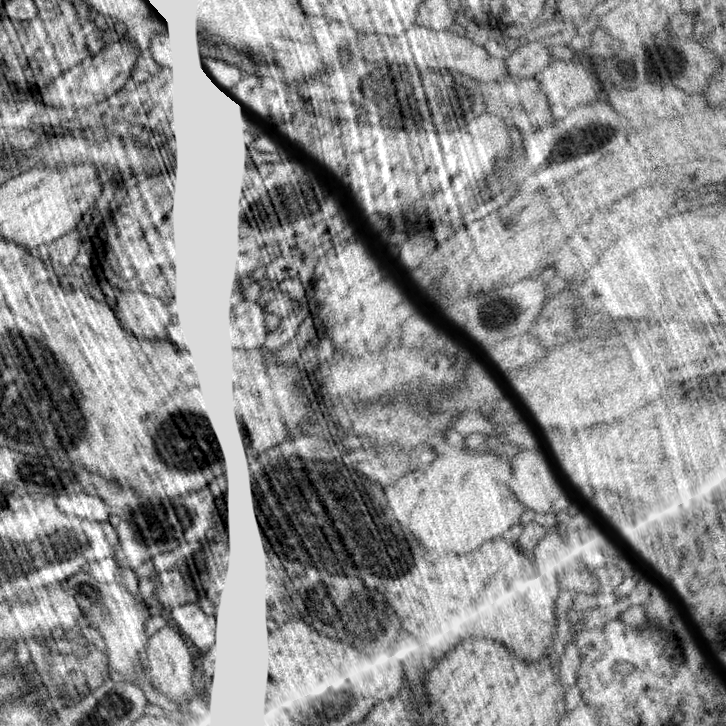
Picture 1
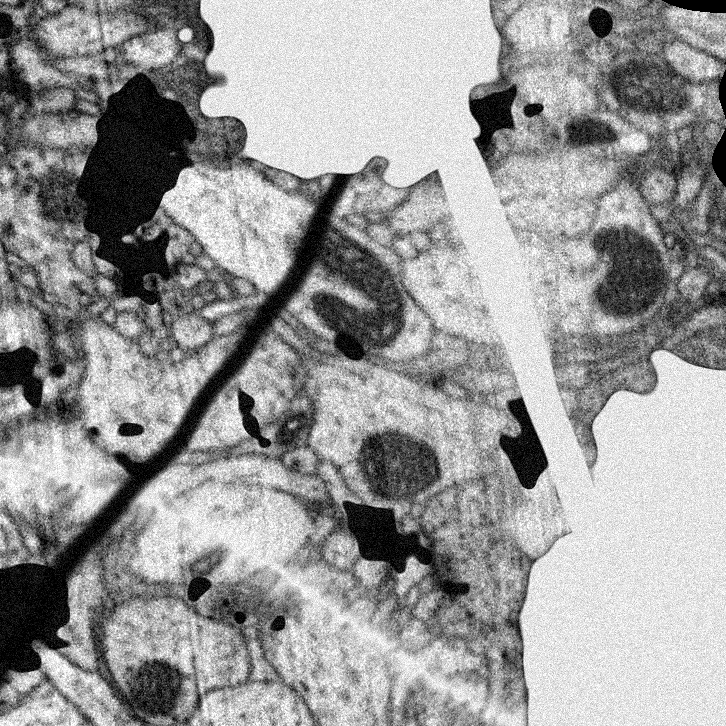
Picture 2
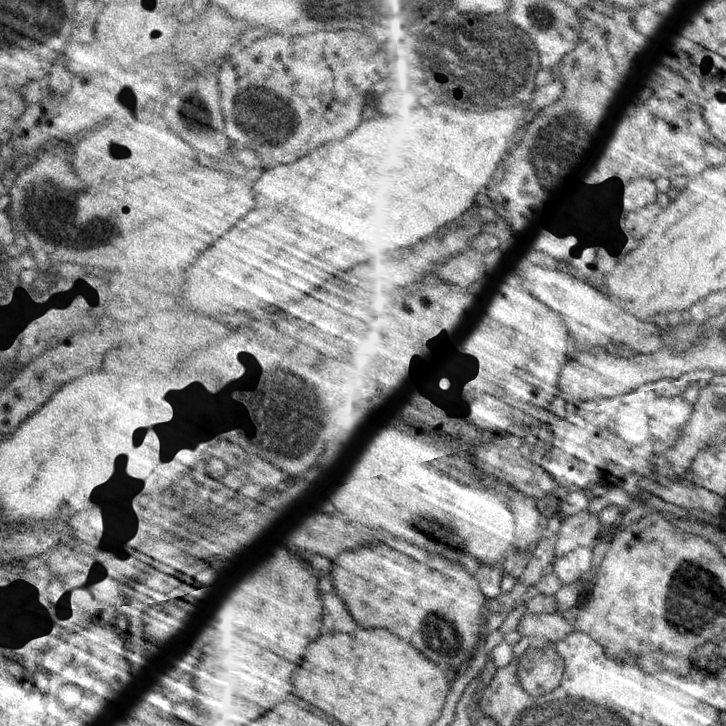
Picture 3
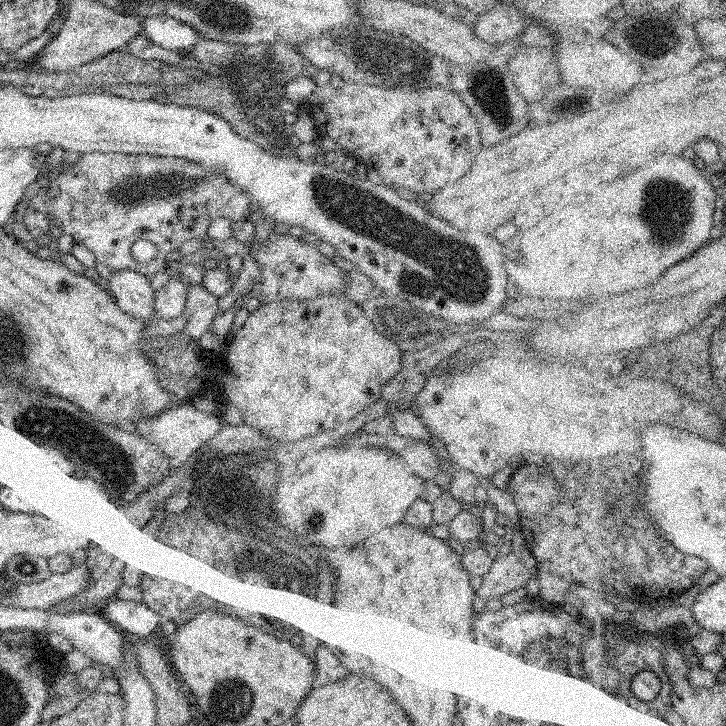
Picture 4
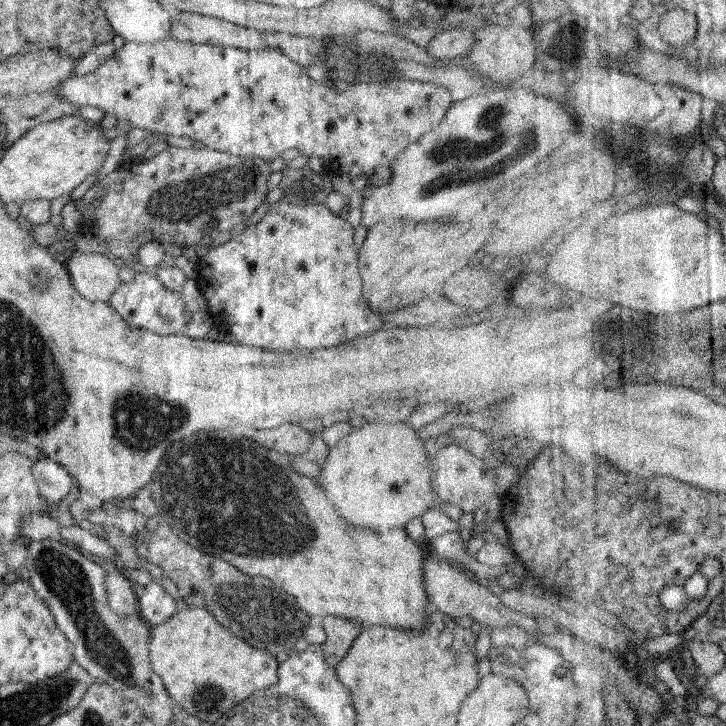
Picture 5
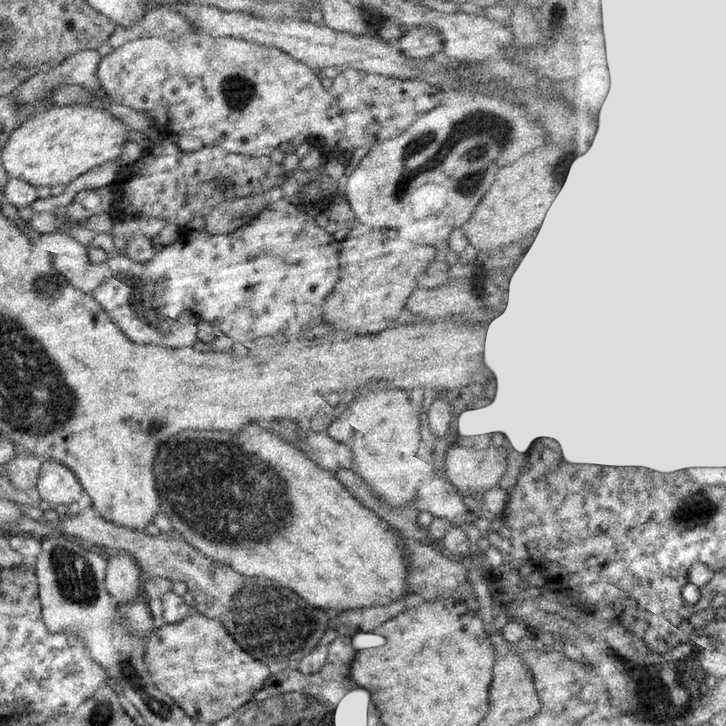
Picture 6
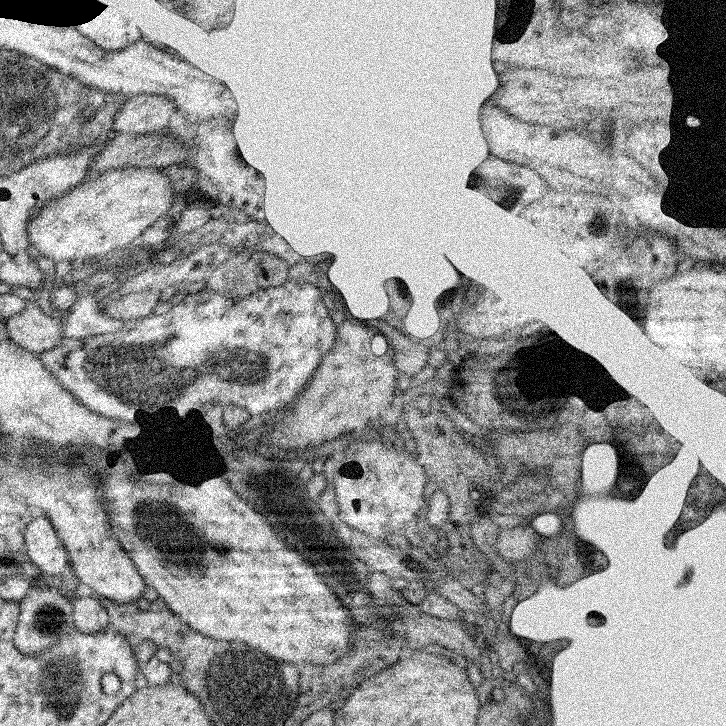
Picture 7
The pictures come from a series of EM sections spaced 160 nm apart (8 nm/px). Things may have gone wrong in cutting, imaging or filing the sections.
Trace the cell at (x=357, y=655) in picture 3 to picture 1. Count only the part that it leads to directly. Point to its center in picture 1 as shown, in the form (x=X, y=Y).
(x=494, y=710)

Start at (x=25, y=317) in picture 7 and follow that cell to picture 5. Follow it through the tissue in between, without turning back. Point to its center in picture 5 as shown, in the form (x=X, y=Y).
(x=96, y=278)

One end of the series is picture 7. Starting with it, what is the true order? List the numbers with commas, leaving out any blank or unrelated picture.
7, 6, 5, 1, 4, 2, 3

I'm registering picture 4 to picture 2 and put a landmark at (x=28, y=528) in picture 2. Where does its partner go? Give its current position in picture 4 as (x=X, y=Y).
(x=58, y=540)

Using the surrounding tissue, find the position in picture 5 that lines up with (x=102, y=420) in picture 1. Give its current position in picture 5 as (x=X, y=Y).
(x=66, y=394)

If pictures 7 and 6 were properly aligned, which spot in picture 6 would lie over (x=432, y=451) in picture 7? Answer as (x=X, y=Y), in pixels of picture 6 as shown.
(x=436, y=358)

